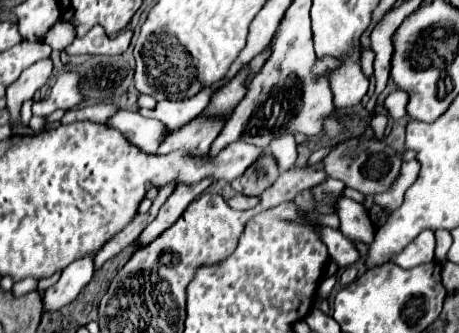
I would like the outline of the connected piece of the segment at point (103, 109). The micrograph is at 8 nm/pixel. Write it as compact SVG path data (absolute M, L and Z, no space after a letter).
M97 103L82 109L68 110L62 117L60 124L67 125L77 121L91 120L105 123L119 108L112 103Z

